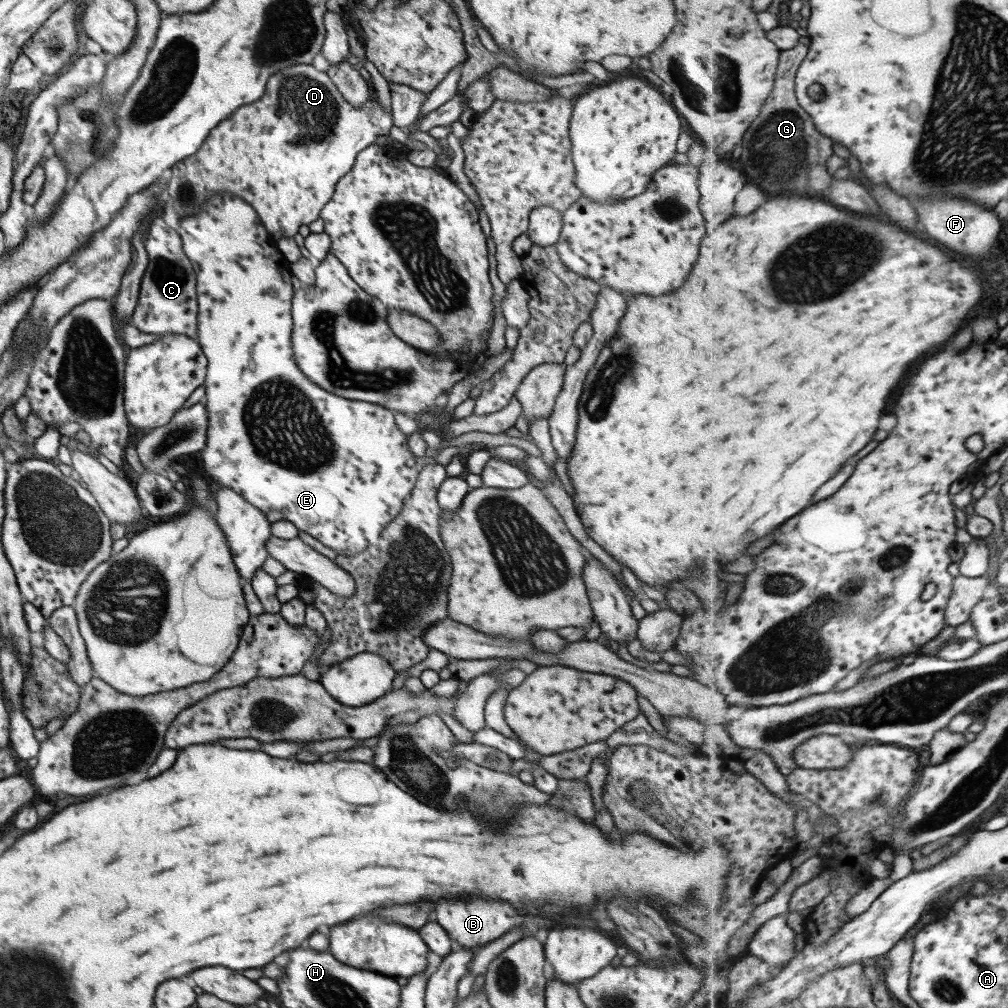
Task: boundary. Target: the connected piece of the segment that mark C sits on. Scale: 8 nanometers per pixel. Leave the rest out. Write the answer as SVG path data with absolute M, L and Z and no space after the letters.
M158 215L148 224L143 248L146 250L148 263L140 280L138 297L130 318L131 324L145 334L177 333L195 338L196 276L189 259L182 251L181 238Z

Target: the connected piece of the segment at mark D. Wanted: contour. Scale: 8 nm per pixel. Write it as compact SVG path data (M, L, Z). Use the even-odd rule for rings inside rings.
M291 65L271 74L266 82L265 90L259 99L248 105L241 105L237 110L234 110L226 119L219 122L215 128L209 131L209 134L202 140L202 145L190 156L185 157L180 162L177 162L171 167L171 178L166 184L166 191L169 198L173 199L173 210L177 213L178 220L186 217L189 214L196 213L198 206L203 202L207 202L209 198L213 198L215 194L233 194L235 198L247 202L259 217L259 222L263 224L264 230L272 236L274 242L279 238L292 238L298 232L298 228L303 225L309 225L318 217L319 211L332 196L334 185L349 172L353 167L354 158L357 152L363 150L374 142L379 135L387 135L391 130L393 119L388 112L382 109L377 98L365 101L360 107L351 106L336 89L336 86L331 82L325 71L316 70L309 65Z

